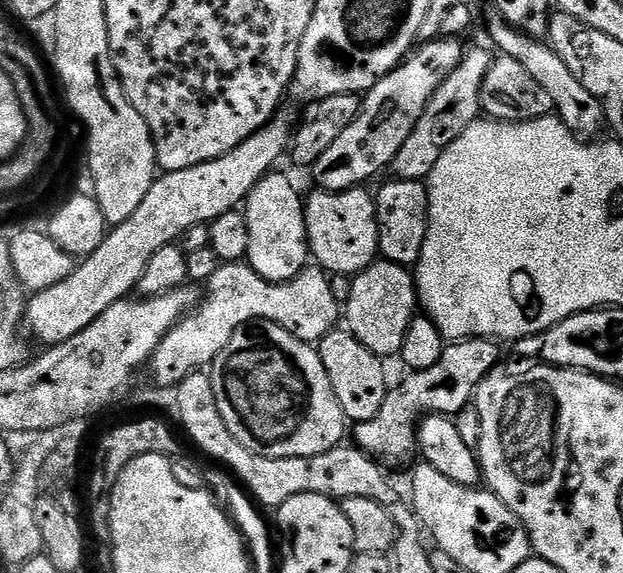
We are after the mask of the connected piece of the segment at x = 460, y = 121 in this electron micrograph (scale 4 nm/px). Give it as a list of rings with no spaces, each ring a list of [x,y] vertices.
[[[469,47],[460,60],[460,65],[447,76],[434,90],[426,110],[422,110],[422,118],[418,118],[418,126],[414,126],[410,138],[402,150],[394,158],[390,169],[391,175],[398,180],[422,180],[427,181],[428,175],[438,166],[438,158],[446,154],[446,150],[481,115],[480,95],[484,80],[494,63],[491,56],[484,48]]]

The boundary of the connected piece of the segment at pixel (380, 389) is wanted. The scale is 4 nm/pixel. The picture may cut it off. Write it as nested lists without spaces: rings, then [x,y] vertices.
[[[333,330],[324,340],[319,341],[318,351],[345,417],[352,422],[374,418],[374,414],[382,410],[384,399],[390,391],[388,372],[384,369],[385,361],[362,346],[362,342],[358,342],[358,338],[354,338],[347,330]]]

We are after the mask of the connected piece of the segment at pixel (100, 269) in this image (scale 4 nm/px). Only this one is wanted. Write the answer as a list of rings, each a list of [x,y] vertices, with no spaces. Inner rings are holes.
[[[284,106],[277,111],[266,126],[262,126],[253,136],[246,138],[246,142],[234,146],[234,150],[210,162],[190,166],[186,170],[157,175],[156,180],[150,186],[150,194],[146,194],[146,199],[139,204],[138,210],[134,210],[134,214],[130,214],[126,222],[115,225],[105,235],[102,246],[94,250],[94,254],[83,257],[73,267],[69,276],[62,278],[62,282],[58,282],[58,286],[50,286],[46,290],[37,292],[31,297],[32,301],[30,299],[27,301],[26,328],[28,324],[29,330],[44,343],[44,346],[61,344],[74,338],[74,334],[86,330],[86,326],[90,326],[90,322],[94,322],[98,314],[110,310],[114,302],[131,297],[139,289],[142,274],[146,274],[146,266],[150,266],[150,258],[154,258],[154,254],[162,250],[162,246],[176,244],[191,227],[199,224],[211,225],[212,221],[222,218],[222,214],[237,211],[247,201],[254,186],[258,186],[261,178],[273,171],[279,165],[276,163],[283,156],[285,159],[289,155],[293,133],[292,112]]]

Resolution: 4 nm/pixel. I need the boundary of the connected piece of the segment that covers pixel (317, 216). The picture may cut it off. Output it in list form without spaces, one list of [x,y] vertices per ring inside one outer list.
[[[364,186],[345,192],[316,190],[312,197],[307,197],[304,221],[308,227],[310,256],[325,273],[353,277],[376,263],[380,250],[376,201],[368,190]]]

